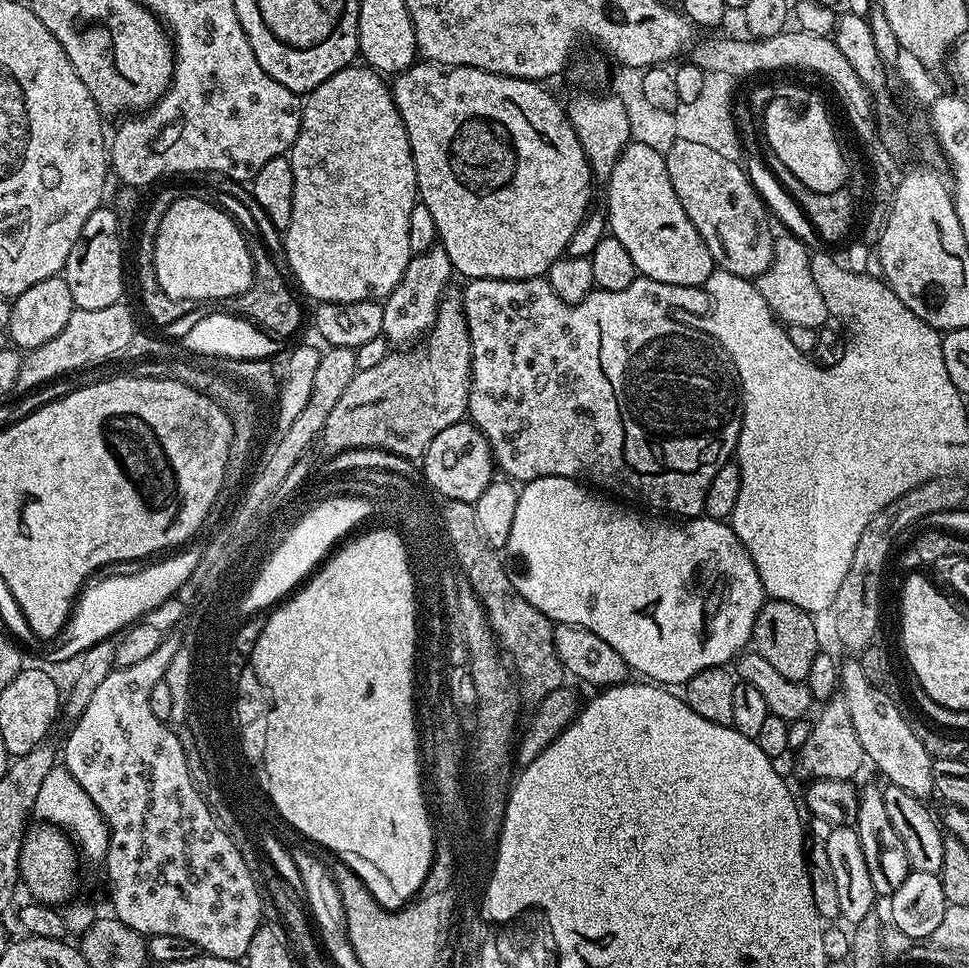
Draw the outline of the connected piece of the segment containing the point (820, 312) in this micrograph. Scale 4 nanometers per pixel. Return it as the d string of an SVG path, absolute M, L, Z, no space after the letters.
M786 232L781 234L781 237L779 235L773 241L774 258L771 266L757 277L757 288L776 319L781 323L810 326L818 330L827 325L830 313L822 292L818 289L818 284L810 271L810 250L797 237Z

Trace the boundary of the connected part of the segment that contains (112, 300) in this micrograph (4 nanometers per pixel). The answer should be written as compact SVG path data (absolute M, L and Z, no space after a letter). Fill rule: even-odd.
M111 207L96 208L94 214L86 218L86 226L82 226L82 234L78 234L78 242L74 242L62 273L66 286L70 286L70 298L75 307L102 310L102 306L121 303L120 295L124 292L124 248L120 241L122 236L118 218Z

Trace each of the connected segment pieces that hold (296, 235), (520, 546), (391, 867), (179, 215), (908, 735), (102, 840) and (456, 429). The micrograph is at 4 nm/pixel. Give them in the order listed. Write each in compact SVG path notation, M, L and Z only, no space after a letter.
M349 66L338 70L326 82L322 82L313 92L307 93L300 113L300 129L298 138L292 143L290 159L294 170L294 210L290 214L290 226L283 229L284 252L288 255L287 271L292 271L291 279L298 285L299 291L321 304L349 304L363 300L383 301L398 286L406 266L412 261L414 253L410 250L410 214L418 203L416 190L416 171L414 158L410 150L410 142L406 134L406 126L400 117L398 106L392 97L389 81L381 73L367 67Z
M543 476L537 480L527 481L520 488L518 510L514 510L514 526L510 526L510 538L503 551L524 563L524 573L521 576L518 574L512 576L514 586L520 591L522 598L526 598L530 606L542 610L542 614L546 614L548 619L557 625L572 624L574 627L593 631L622 656L633 673L641 672L644 675L641 677L661 686L676 686L672 684L683 686L690 678L694 678L694 674L702 670L731 665L740 653L749 647L754 622L758 618L758 610L762 610L766 599L762 578L758 578L758 570L746 546L742 546L738 534L734 534L731 523L712 520L703 514L695 518L684 518L679 522L672 518L661 518L656 514L643 516L632 508L623 508L622 505L615 504L612 500L603 500L595 494L600 495L591 487L565 476Z
M374 526L369 527L368 532L362 533L361 536L355 536L341 543L316 568L314 575L299 591L289 595L283 603L267 613L264 629L250 657L250 668L256 671L256 680L265 681L268 689L273 689L276 696L276 712L267 723L263 762L263 771L271 778L274 776L274 779L269 779L266 790L273 806L279 810L289 829L297 828L306 839L329 848L336 858L364 879L364 883L372 889L372 895L383 908L395 910L411 901L420 891L433 859L433 819L429 815L425 785L422 783L418 736L412 731L412 712L406 710L406 669L415 666L412 652L414 633L410 626L412 588L410 581L406 579L405 564L395 538L379 533Z
M181 195L162 214L154 242L154 270L161 292L170 300L220 300L241 296L252 287L252 259L244 233L215 203Z
M855 659L848 660L839 665L840 683L839 691L842 693L842 698L846 702L850 710L850 718L854 722L854 730L858 733L858 742L862 742L862 750L865 757L873 764L882 775L885 776L885 781L888 784L898 786L902 790L906 790L910 794L921 798L928 798L933 795L932 787L932 761L933 753L928 753L928 748L922 741L916 737L914 729L908 725L906 717L900 713L898 705L892 701L893 697L889 693L878 690L870 682L870 678L866 678L866 674L862 670L862 666Z
M57 766L50 770L50 774L46 774L32 810L37 821L63 829L72 838L85 861L100 862L108 855L108 823L102 818L98 806L94 806L90 794L78 786L78 778L74 778L68 768Z
M461 422L454 426L446 426L422 457L422 476L438 497L445 501L461 500L467 504L475 504L486 490L486 486L494 478L494 457L488 439L470 422Z

